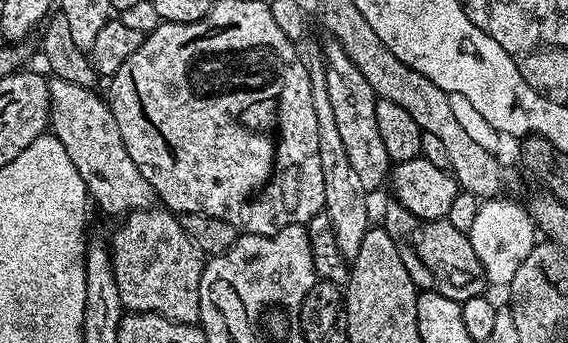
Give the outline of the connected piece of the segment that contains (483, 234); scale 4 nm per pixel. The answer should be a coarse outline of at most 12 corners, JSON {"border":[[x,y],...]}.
{"border":[[480,201],[469,235],[492,287],[510,287],[533,252],[530,209]]}

